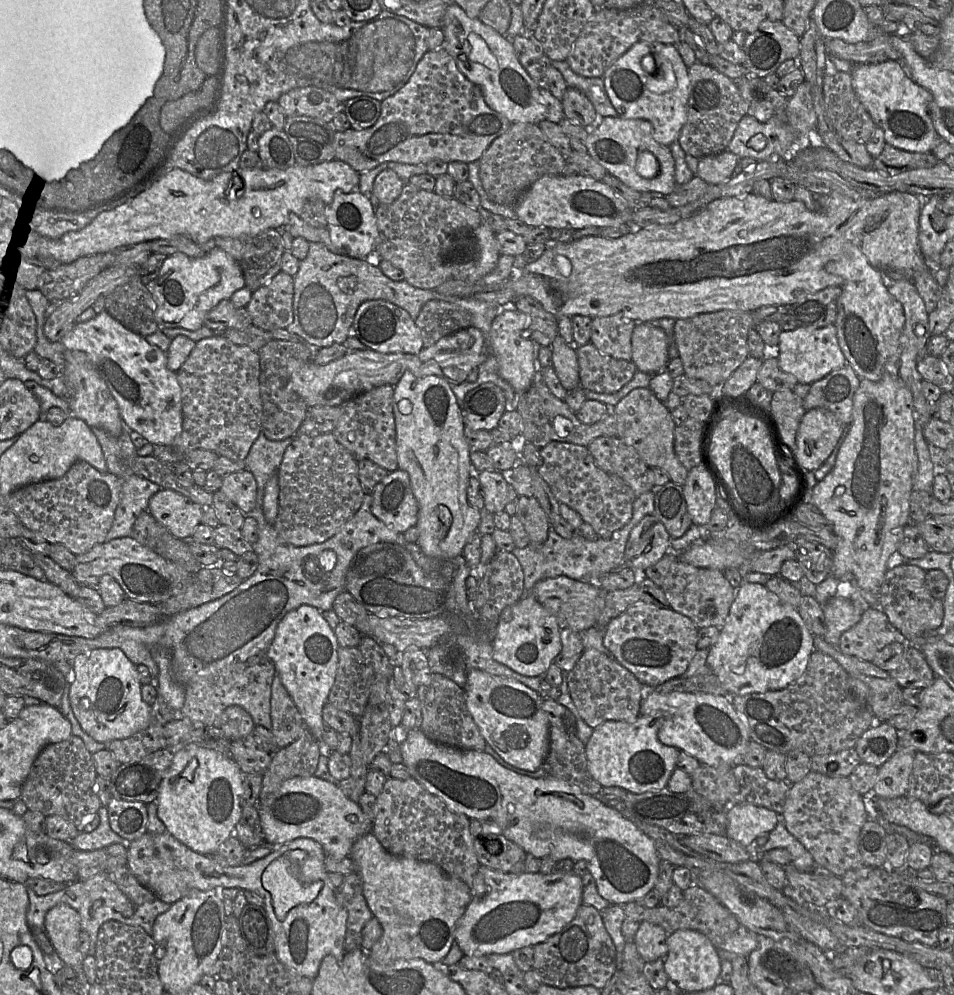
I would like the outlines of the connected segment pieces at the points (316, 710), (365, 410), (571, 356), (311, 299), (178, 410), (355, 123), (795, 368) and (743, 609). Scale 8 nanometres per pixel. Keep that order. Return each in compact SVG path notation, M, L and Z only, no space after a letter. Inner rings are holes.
M301 605L288 612L280 621L267 652L306 729L320 742L325 724L322 710L335 681L339 647L334 630L321 611L313 606Z
M384 384L344 402L340 406L341 414L332 432L357 461L369 459L389 472L398 469L393 398L394 386Z
M558 334L550 348L552 350L553 368L562 386L567 391L580 386L576 347L568 345Z
M309 242L308 255L300 261L299 270L293 276L293 280L293 321L286 329L317 348L343 344L351 334L359 306L367 300L380 299L391 302L406 310L414 320L418 317L423 305L430 300L453 303L471 314L472 326L484 334L488 347L492 323L502 309L501 306L473 297L445 295L435 290L417 288L406 280L394 281L384 275L378 266L367 260L335 254L319 242Z
M107 310L74 327L60 342L68 350L85 352L115 398L125 425L153 445L171 445L183 424L182 390L177 374L167 367L167 354L129 330Z
M357 96L343 103L343 110L351 129L363 130L372 127L381 114L381 101L369 96Z
M835 324L821 328L798 326L792 331L784 330L779 336L778 349L779 367L794 375L800 383L812 384L847 363L838 343Z
M743 582L706 662L727 695L746 695L786 688L803 674L814 650L814 637L798 609L781 602L762 584Z

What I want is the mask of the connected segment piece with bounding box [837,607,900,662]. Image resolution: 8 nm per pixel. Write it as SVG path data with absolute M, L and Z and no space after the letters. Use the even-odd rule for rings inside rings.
M869 607L852 628L841 634L837 647L845 655L872 662L877 652L899 637L885 613L879 607Z

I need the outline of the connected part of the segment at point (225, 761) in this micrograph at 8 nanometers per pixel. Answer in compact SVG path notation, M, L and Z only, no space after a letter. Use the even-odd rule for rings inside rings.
M195 744L173 758L159 787L157 815L167 829L190 850L212 856L233 833L241 817L244 773L229 756Z

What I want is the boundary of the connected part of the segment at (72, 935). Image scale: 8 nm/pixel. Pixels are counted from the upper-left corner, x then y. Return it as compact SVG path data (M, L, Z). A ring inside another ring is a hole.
M58 904L45 916L45 932L54 948L59 964L82 969L84 955L79 951L81 917L67 904Z

